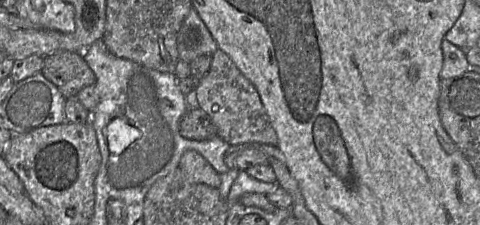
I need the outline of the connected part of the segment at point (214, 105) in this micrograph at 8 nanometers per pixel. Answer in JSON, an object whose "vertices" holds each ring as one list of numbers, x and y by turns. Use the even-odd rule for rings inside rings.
{"vertices":[[218,49,211,56,208,73,197,82,194,88,197,105,210,117,217,128,217,136,230,145,243,143,263,143,277,146,278,136,266,113,260,95,251,81,239,70,228,54]]}

